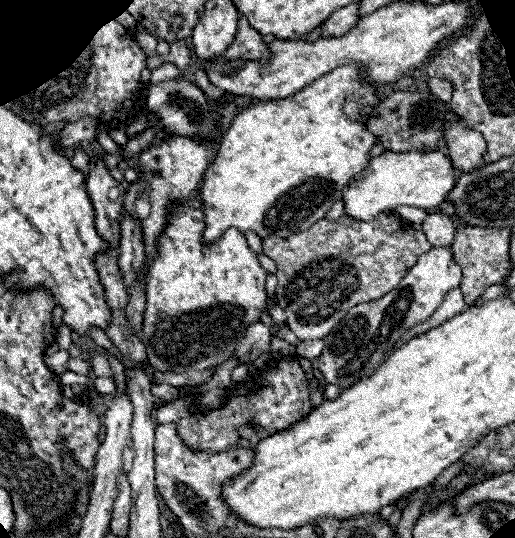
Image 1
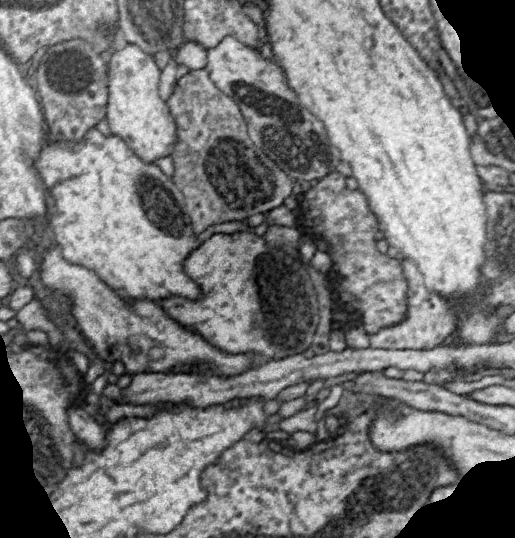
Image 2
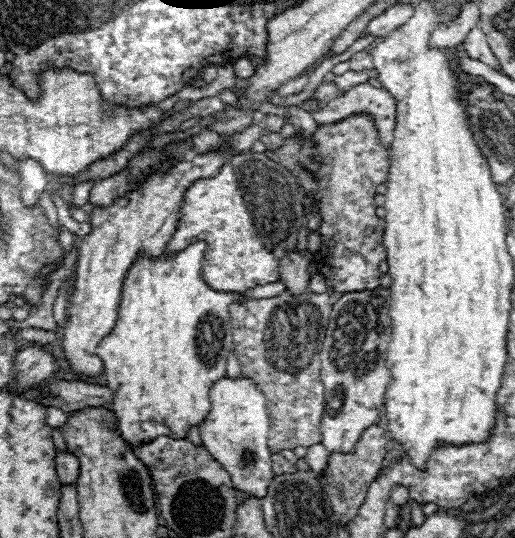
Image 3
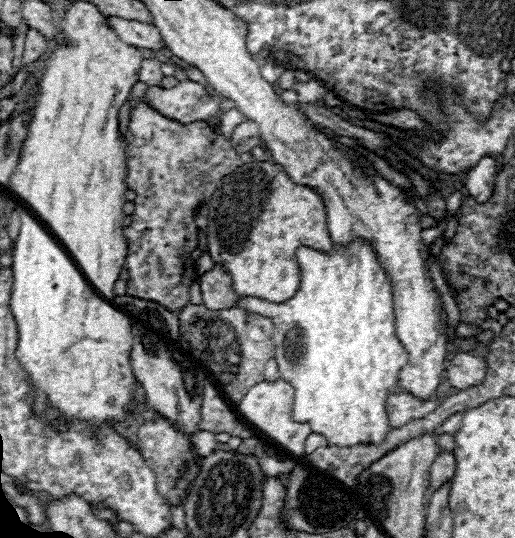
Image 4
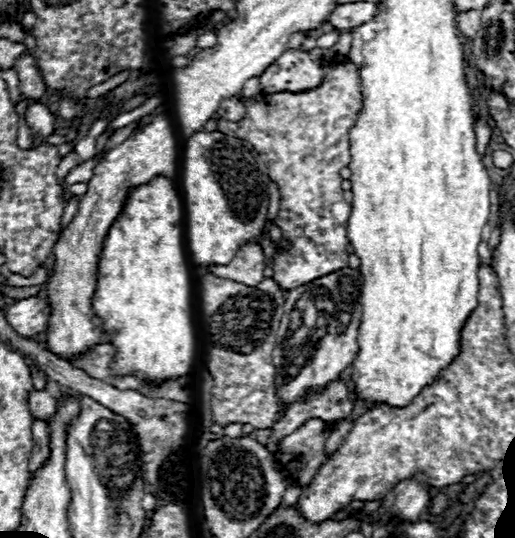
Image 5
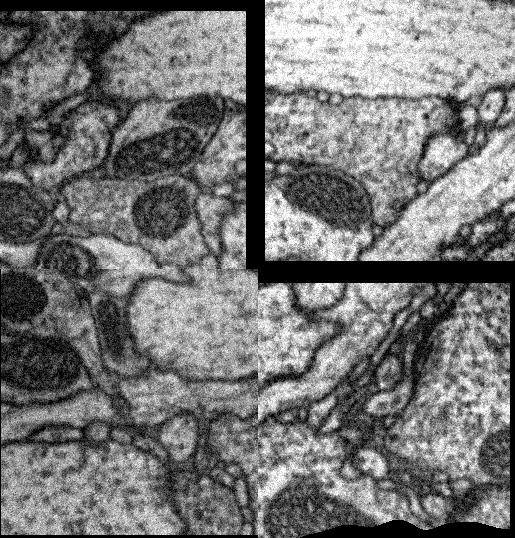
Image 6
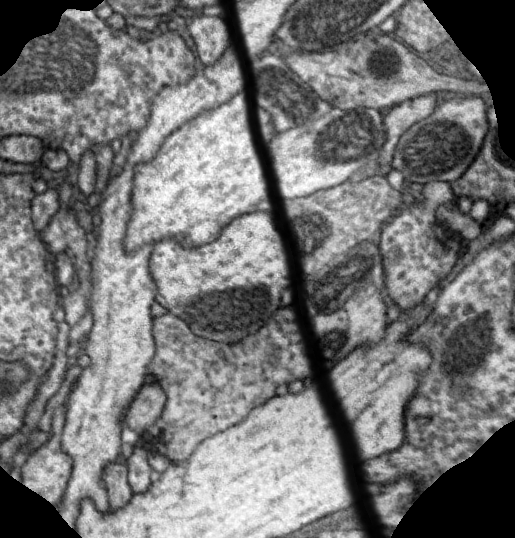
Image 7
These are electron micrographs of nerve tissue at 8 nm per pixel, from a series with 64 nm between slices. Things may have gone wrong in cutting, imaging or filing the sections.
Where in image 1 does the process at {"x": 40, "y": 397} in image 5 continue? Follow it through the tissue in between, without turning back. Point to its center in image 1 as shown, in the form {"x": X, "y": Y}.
{"x": 340, "y": 20}

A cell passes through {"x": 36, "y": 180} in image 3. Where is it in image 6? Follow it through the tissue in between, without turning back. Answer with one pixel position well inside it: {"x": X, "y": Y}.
{"x": 373, "y": 463}

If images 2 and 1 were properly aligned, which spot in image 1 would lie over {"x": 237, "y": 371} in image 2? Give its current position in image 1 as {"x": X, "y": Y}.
{"x": 126, "y": 291}

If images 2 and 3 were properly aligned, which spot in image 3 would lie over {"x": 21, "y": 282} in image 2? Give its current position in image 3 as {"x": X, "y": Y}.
{"x": 50, "y": 350}

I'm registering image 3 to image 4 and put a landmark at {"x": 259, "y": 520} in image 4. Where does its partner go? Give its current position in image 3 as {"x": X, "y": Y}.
{"x": 265, "y": 531}

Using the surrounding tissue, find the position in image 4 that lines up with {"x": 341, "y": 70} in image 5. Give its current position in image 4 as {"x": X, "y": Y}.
{"x": 151, "y": 93}

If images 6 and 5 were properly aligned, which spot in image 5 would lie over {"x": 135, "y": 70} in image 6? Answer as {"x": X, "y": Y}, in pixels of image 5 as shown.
{"x": 391, "y": 355}

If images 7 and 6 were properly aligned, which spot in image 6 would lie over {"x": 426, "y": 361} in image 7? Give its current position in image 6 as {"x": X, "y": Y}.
{"x": 132, "y": 40}

